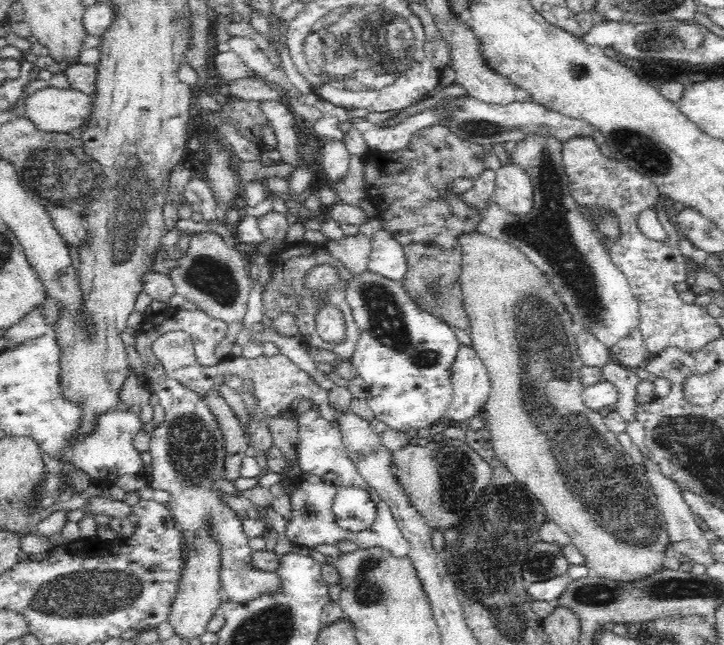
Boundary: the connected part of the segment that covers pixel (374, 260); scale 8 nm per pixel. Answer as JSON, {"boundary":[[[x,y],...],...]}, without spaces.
{"boundary":[[[384,227],[376,230],[373,235],[368,269],[399,282],[406,276],[408,265],[404,246]]]}

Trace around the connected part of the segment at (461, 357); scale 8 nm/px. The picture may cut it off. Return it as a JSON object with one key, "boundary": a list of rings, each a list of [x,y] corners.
{"boundary":[[[468,344],[458,347],[452,385],[454,395],[446,419],[455,424],[467,421],[478,413],[483,414],[491,388],[489,375],[474,347]]]}

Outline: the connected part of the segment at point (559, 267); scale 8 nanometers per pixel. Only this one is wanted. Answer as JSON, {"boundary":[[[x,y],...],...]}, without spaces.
{"boundary":[[[528,136],[517,143],[515,152],[510,156],[513,162],[524,172],[528,173],[533,184],[533,206],[528,216],[512,216],[510,212],[502,210],[491,196],[482,209],[480,222],[476,225],[475,233],[488,236],[498,241],[504,241],[515,246],[528,257],[536,268],[552,279],[552,285],[557,290],[561,301],[572,315],[576,327],[586,328],[601,344],[611,349],[621,338],[624,338],[633,328],[639,326],[639,310],[632,296],[625,276],[610,260],[609,252],[601,246],[599,238],[593,233],[589,222],[579,211],[579,204],[570,192],[568,177],[562,162],[562,144],[553,138],[543,136]]]}

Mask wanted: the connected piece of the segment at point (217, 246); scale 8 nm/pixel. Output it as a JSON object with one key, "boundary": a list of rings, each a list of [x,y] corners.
{"boundary":[[[201,232],[191,236],[189,248],[185,255],[178,259],[176,268],[169,274],[175,286],[175,292],[186,297],[198,310],[204,311],[210,318],[226,323],[240,322],[247,311],[248,295],[250,294],[250,276],[248,275],[246,259],[236,248],[230,248],[215,232]]]}

